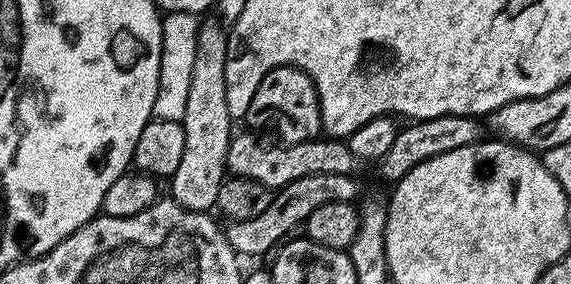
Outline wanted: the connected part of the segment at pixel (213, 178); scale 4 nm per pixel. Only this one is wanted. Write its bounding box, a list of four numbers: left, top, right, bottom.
[170,17,234,211]

